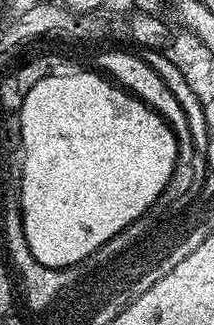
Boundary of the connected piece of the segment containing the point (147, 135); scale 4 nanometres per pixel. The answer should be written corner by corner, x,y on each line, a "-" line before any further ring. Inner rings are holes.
75,75
74,81
49,81
49,83
38,84
36,91
31,91
28,95
28,108
24,110
24,128
28,150
24,153
20,210
24,212
24,229
26,241
30,245
30,253
34,253
34,257
47,267
70,267
80,263
88,255
94,254
103,243
110,241
148,211
162,194
164,187
170,181
172,170
176,168
176,138
172,135
171,126
165,123
164,118
156,114
147,103
121,89
107,78
94,81
92,75

